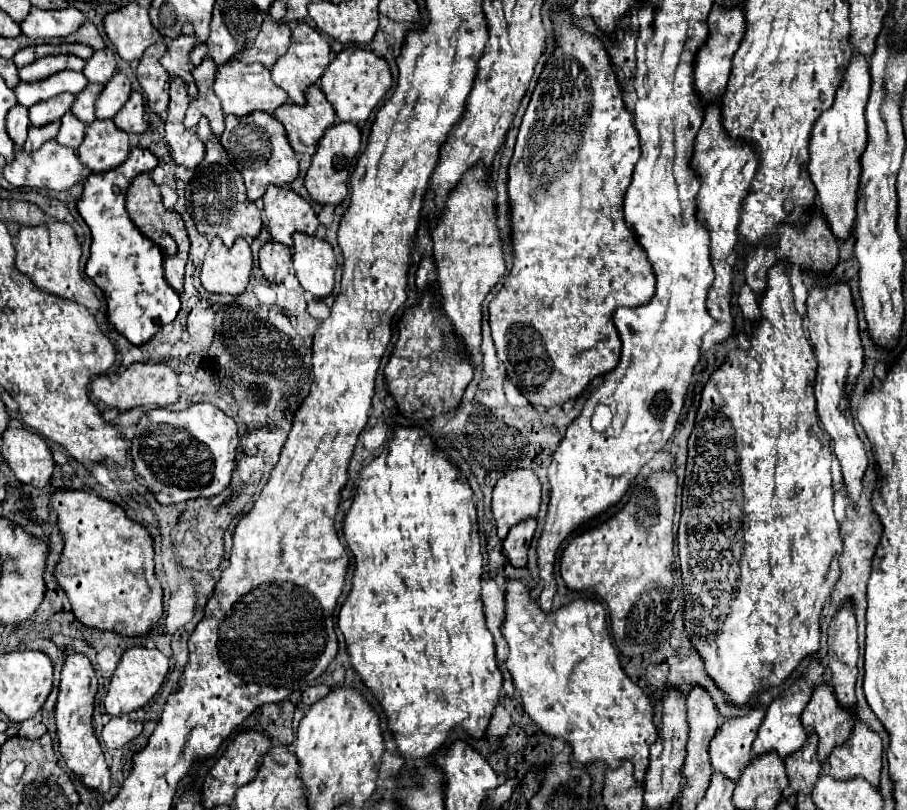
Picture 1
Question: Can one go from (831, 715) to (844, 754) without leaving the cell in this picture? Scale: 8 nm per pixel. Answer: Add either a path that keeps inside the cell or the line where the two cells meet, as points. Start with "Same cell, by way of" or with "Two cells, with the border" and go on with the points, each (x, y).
Two cells, with the border (826, 769), (833, 749), (845, 744), (845, 741), (851, 736), (857, 721)

